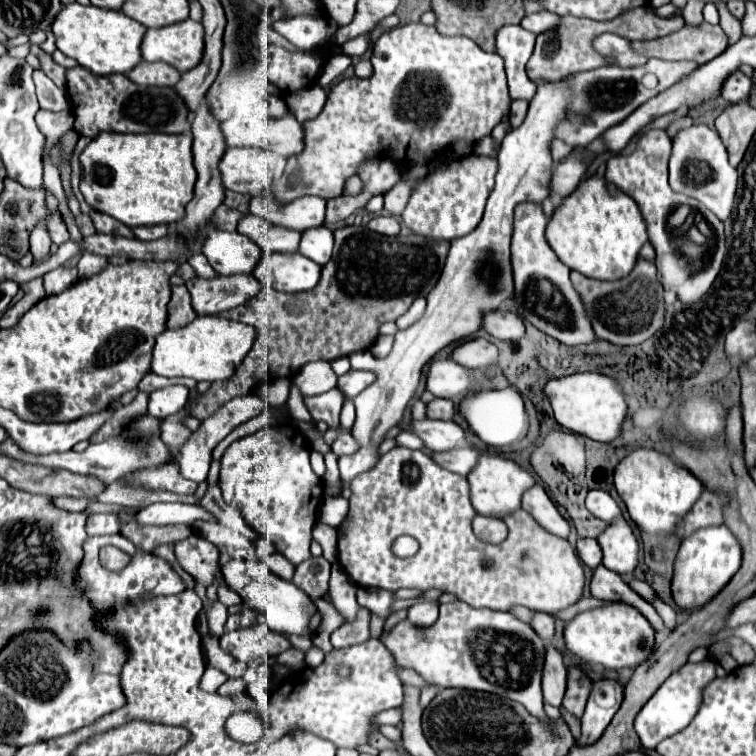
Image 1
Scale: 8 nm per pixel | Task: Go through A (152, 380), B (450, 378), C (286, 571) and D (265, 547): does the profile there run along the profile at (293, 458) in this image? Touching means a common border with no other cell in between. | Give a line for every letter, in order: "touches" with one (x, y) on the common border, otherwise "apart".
A: apart
B: apart
C: touches (286, 558)
D: touches (269, 541)

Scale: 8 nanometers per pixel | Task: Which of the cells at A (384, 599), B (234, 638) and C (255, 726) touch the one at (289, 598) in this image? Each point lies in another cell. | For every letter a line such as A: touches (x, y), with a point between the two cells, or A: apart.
A: apart
B: touches (274, 631)
C: apart

